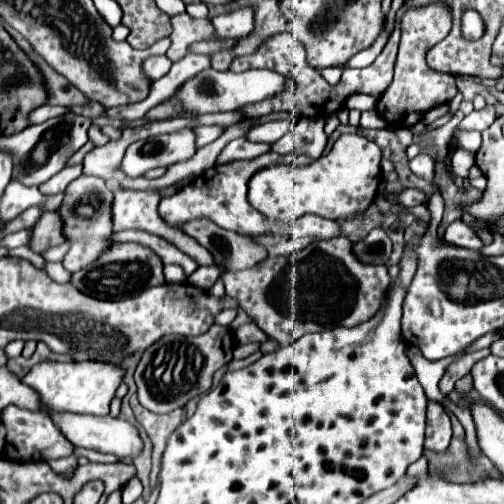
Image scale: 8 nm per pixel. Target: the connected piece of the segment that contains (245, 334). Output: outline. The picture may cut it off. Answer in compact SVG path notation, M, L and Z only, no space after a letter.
M243 325L237 329L235 333L235 339L239 345L243 343L253 343L253 341L259 341L259 343L265 343L269 337L257 327L257 325Z

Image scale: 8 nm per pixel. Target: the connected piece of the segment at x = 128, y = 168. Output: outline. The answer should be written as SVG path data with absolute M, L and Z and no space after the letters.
M179 129L173 133L161 133L143 141L135 141L129 145L121 171L129 177L141 177L145 171L153 167L167 167L177 161L185 161L193 157L197 151L195 131Z

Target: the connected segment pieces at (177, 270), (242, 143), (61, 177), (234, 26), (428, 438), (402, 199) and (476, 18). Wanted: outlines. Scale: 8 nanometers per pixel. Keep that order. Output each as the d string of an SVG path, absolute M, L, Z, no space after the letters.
M165 265L165 277L167 283L181 283L185 279L183 269L179 265Z
M245 137L233 139L217 157L217 163L229 163L231 159L255 159L269 151L269 145L263 143L249 143Z
M73 165L73 167L65 167L65 169L61 169L57 175L53 175L47 183L43 183L41 187L49 187L49 195L53 195L53 193L61 193L61 191L65 191L65 187L73 181L73 179L77 179L79 175L81 175L81 165Z
M239 9L229 15L219 15L211 23L215 27L215 35L219 37L243 37L249 35L253 29L253 15L255 9Z
M429 401L427 407L427 435L425 435L425 449L445 451L451 441L451 419L443 405Z
M405 189L399 195L399 203L405 205L405 207L417 207L417 205L423 205L427 201L429 201L429 197L423 191L419 191L419 189Z
M465 11L463 13L463 37L467 39L479 39L483 35L483 21L477 11Z

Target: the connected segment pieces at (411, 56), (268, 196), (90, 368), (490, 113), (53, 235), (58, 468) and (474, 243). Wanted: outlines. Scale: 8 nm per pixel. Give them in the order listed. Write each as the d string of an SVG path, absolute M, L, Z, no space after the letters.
M435 1L423 7L411 7L401 17L401 43L395 65L393 83L387 87L383 97L377 101L379 113L389 125L411 127L421 121L423 113L439 103L447 103L457 95L455 77L451 73L439 73L427 67L425 53L429 47L439 43L451 31L451 7L445 1Z
M341 135L335 141L329 155L321 155L319 159L315 159L309 165L295 165L295 167L275 165L275 167L267 167L267 169L261 169L259 173L255 173L255 177L251 177L251 181L249 181L247 201L251 203L253 209L257 209L269 221L281 221L287 225L295 223L299 217L303 217L307 213L319 215L323 219L333 219L333 221L349 221L349 219L363 215L367 211L367 207L373 203L375 191L377 191L377 185L381 179L379 161L381 161L381 149L375 143L371 143L363 135Z
M43 361L37 363L21 381L31 385L39 395L45 407L55 411L87 413L87 415L109 415L109 403L115 397L117 387L125 377L121 365L101 363L101 361Z
M487 105L485 109L481 109L481 111L473 111L473 113L469 113L463 121L461 121L461 129L465 129L465 131L485 131L491 123L495 121L495 109L493 109L493 105Z
M45 211L39 221L32 228L32 237L29 241L29 249L35 253L43 253L49 247L61 245L65 241L61 233L61 219L55 211Z
M71 455L71 457L59 457L55 461L47 461L49 467L59 473L59 477L71 477L71 473L75 473L77 469L77 457Z
M457 219L455 223L451 223L447 229L445 229L445 237L443 237L447 243L451 245L457 245L457 247L467 247L467 249L473 249L473 251L479 251L483 247L483 241L477 237L475 231L471 231L461 219Z

